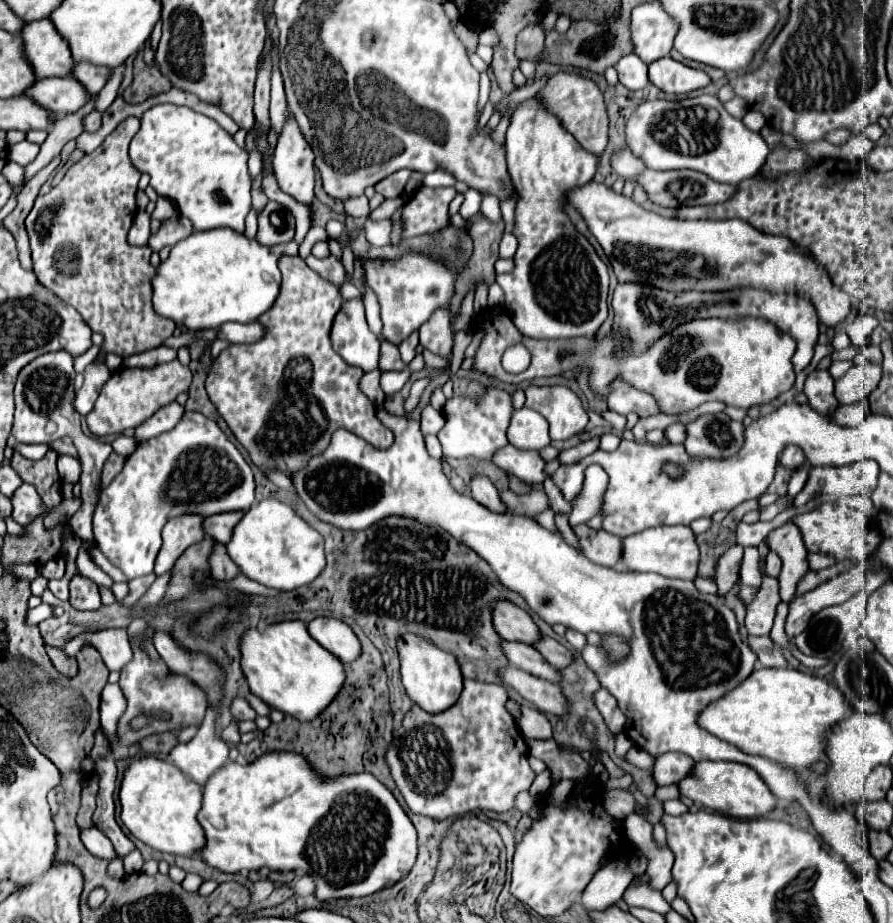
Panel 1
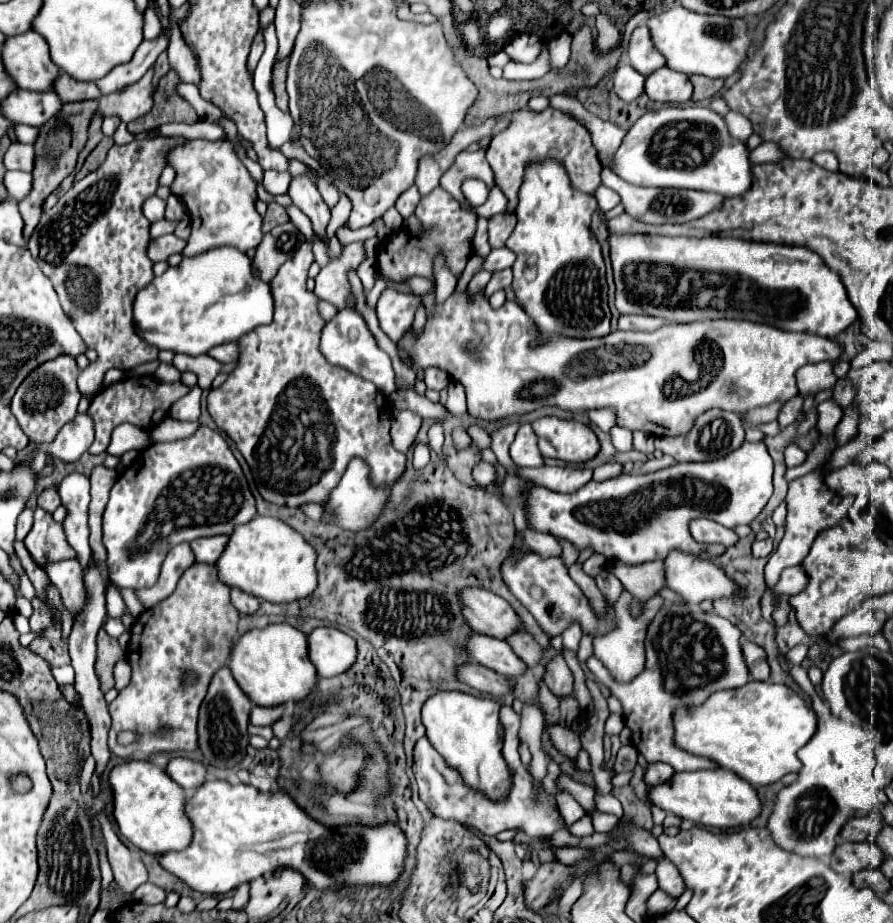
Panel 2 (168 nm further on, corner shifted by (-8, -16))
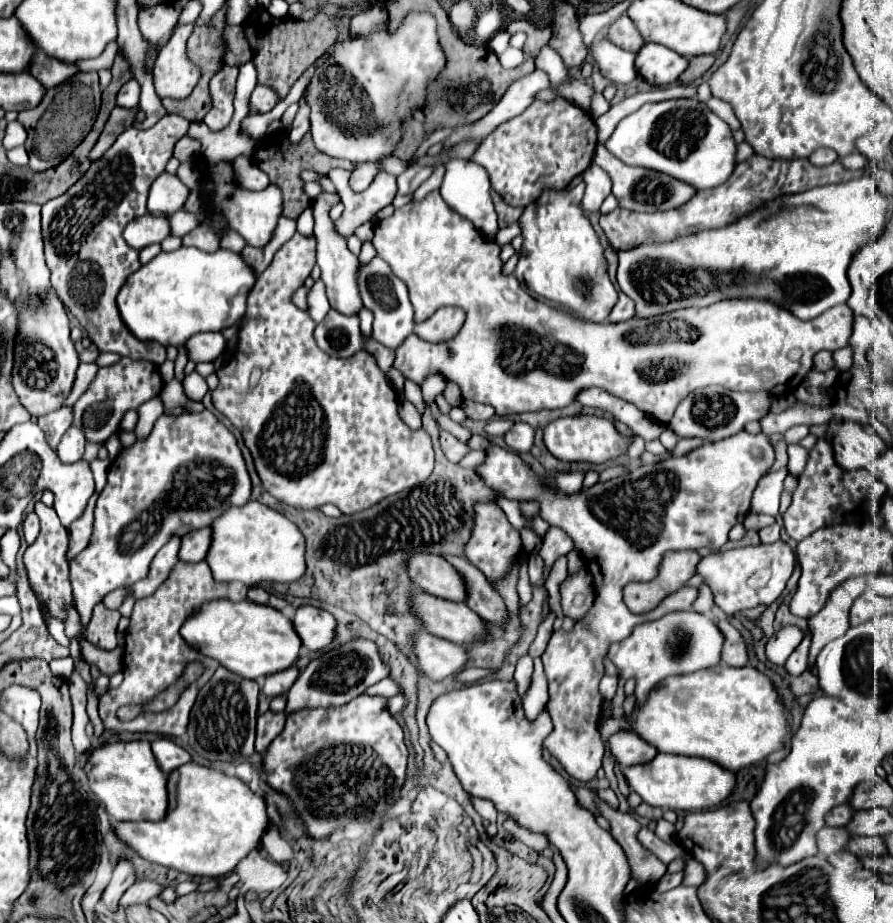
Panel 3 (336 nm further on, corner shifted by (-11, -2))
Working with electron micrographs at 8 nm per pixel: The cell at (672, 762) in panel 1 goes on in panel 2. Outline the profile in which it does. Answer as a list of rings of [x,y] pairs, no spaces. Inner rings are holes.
[[[651,762],[647,764],[647,770],[643,774],[643,780],[647,786],[653,786],[653,784],[661,784],[661,782],[667,782],[671,776],[673,776],[673,768],[669,764],[663,764],[663,762]]]

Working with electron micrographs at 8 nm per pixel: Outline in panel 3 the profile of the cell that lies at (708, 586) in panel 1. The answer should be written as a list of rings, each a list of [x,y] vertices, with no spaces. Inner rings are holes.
[[[702,584],[699,587],[699,594],[693,604],[693,609],[698,613],[703,613],[707,611],[710,606],[714,606],[713,595],[710,588],[706,584]]]

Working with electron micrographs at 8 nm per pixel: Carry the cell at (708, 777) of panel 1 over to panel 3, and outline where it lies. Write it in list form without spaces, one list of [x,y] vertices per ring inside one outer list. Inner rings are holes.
[[[658,754],[652,762],[630,766],[624,770],[624,776],[634,792],[650,806],[672,808],[672,810],[710,810],[720,806],[736,790],[736,774],[724,770],[712,760],[694,758],[694,756],[676,756],[676,754]]]

